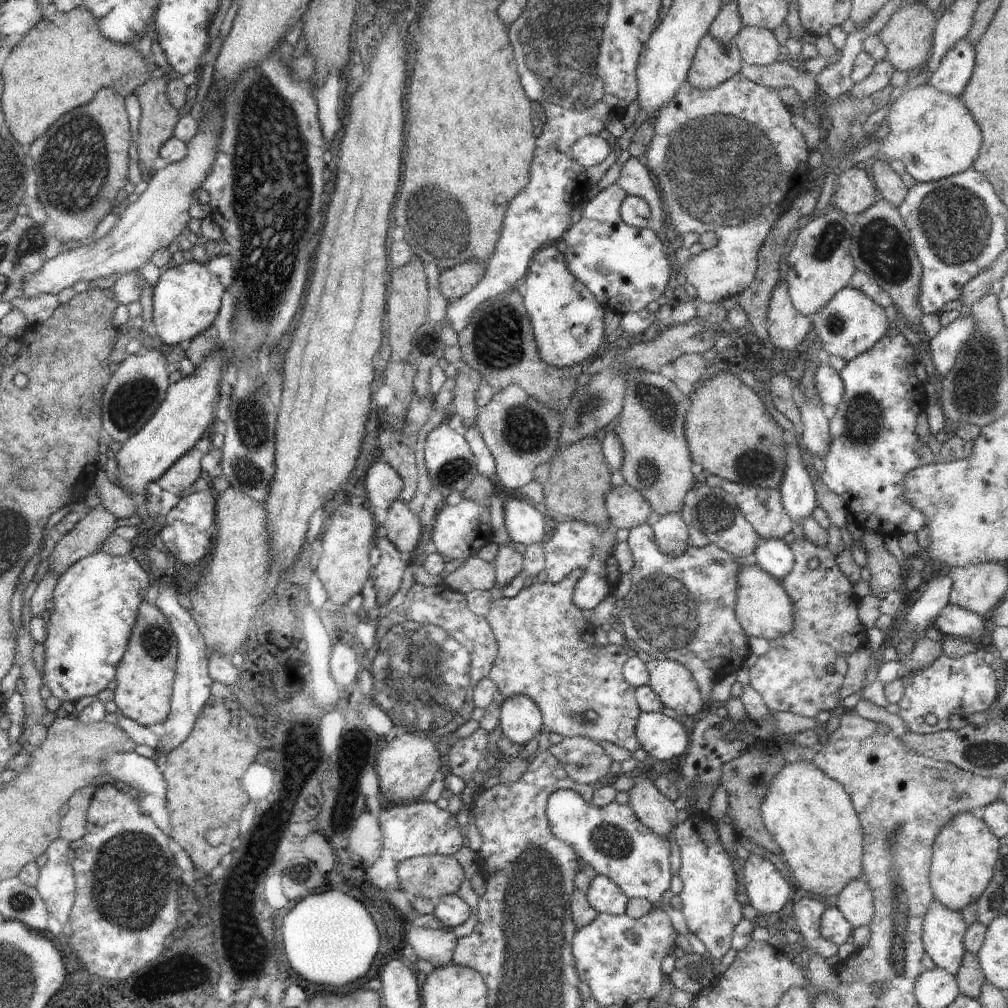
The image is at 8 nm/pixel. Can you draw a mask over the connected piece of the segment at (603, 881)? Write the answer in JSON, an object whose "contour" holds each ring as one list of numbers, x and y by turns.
{"contour":[[596,875,591,880,585,895,598,914,623,915,630,899,612,879,604,875]]}

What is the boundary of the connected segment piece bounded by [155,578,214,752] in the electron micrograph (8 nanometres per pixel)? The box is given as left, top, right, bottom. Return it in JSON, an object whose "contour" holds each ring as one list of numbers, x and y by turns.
{"contour":[[163,578,158,581,158,584,159,595,155,605,170,621,177,638,178,672,176,672,174,694,172,694,172,710,168,713,167,719,164,719,164,724,162,724,164,736,160,736,160,746,158,746,160,752,170,752,190,736,200,711,210,698,211,685,214,682,209,675,209,652,196,621,178,602,177,593,174,587,169,584,169,580]]}

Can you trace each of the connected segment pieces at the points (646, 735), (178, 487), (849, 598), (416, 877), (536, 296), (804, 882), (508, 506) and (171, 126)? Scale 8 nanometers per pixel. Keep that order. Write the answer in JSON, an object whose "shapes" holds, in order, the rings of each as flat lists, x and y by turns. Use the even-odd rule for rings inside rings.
{"shapes":[[[641,711,635,735,646,754,664,762,677,759,689,747,690,737,682,723,663,713]],[[196,447,189,450,157,480,160,488,181,497,186,496,187,490,202,476,200,467,202,457,202,452]],[[807,537,794,539,789,544,794,555,792,570,780,580,793,606,793,629,778,638,769,640,769,649,766,654,758,657,758,661,749,668,749,685,760,694,766,706,772,713,794,713,801,717,815,718,821,710,832,713,840,711,842,703,839,697,840,684,844,682,847,673,847,658,866,644,865,631,848,632,844,626,842,630,840,620,856,620,858,601,860,598,854,593,854,585,840,571,836,565,835,556,827,547,814,545],[834,666,833,672,826,668]],[[424,855,403,860,396,871,399,886,410,897,432,901,456,893,465,880,464,871,454,857]],[[553,244,542,247,532,256,528,272,515,290,523,298,541,359,556,368,585,365,588,358,606,343,604,308,594,295,569,271,563,251]],[[812,761,786,763,772,779,760,805,767,831,781,848,784,860,797,883,816,896,836,896,850,882,863,874,863,828,848,793,840,783,821,771]],[[508,498,503,501,505,527,512,543,522,542,526,546,540,543,548,532,541,506,528,504,525,499]],[[164,74,160,78,149,78,143,85,136,90,136,96,141,106,139,118,139,138,137,150,139,152,139,163,144,170,146,177,149,176,149,168,154,169,154,160,159,157,158,152,161,144,172,138,173,132,179,119,178,110,174,109,167,97,167,84,169,76]]]}

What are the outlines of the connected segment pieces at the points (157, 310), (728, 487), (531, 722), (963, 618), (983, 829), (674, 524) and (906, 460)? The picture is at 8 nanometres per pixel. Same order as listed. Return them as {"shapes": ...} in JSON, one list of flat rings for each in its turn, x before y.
{"shapes":[[[196,260,161,271,158,283,153,288,153,322,157,336,166,344,191,341,208,330,219,318,221,300,226,288,220,279,212,276,204,264]],[[723,479,719,487,736,499,746,520,764,540,782,539,792,530,794,523,782,504,779,486,765,489]],[[528,695,505,697,497,712,499,714,499,725,502,728,503,734,516,744,526,746,530,739,534,739,544,732,545,726,541,710]],[[948,604,942,612,934,619,933,626,943,636,965,638,971,641,978,641,979,646,989,644,989,639,984,631,985,618,970,612,968,609]],[[962,811,944,824,931,849,929,881,933,895,946,908,962,912,964,907,975,903,990,884,998,860,999,838,972,811]],[[668,513,659,518,654,518,652,522,655,541,658,548,669,557,679,557,686,552,689,547,689,526,684,523,682,516,676,513]],[[901,334,889,337,884,335,874,346,872,346,872,348,869,348,866,352,859,354,856,358,850,359,847,362,846,367,839,372,845,386,844,396,836,409,829,414,829,433,831,443,829,444,828,454,823,458,825,470,823,473,818,473,820,478,822,478,824,486,826,486,830,492,834,492,834,494,838,494,840,498,844,498,847,510,852,513,858,526,864,528,866,531,874,531,875,533,878,533,882,540,886,542,898,540,905,532,916,533,925,525,924,515,922,515,916,507,913,507,913,504,909,503,909,500,906,500,904,496,904,481,906,473,934,459,930,447,924,445,916,435,918,414,920,414,920,412,922,412,927,406,927,394,924,390,925,383,920,381,915,373,917,364,918,360,914,358,913,346]]]}

